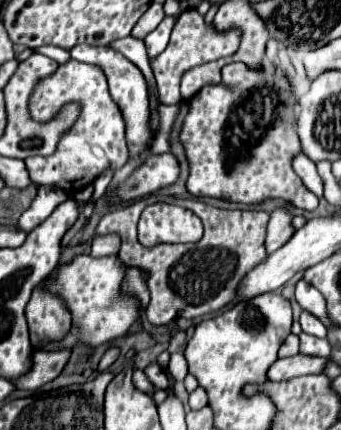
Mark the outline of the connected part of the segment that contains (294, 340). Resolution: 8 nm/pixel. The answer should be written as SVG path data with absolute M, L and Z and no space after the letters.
M289 334L287 340L281 344L279 348L279 358L287 358L287 356L295 356L299 352L299 338L295 334Z

